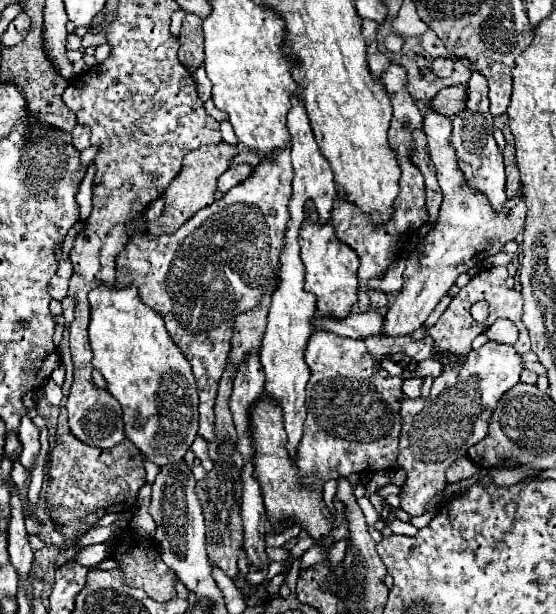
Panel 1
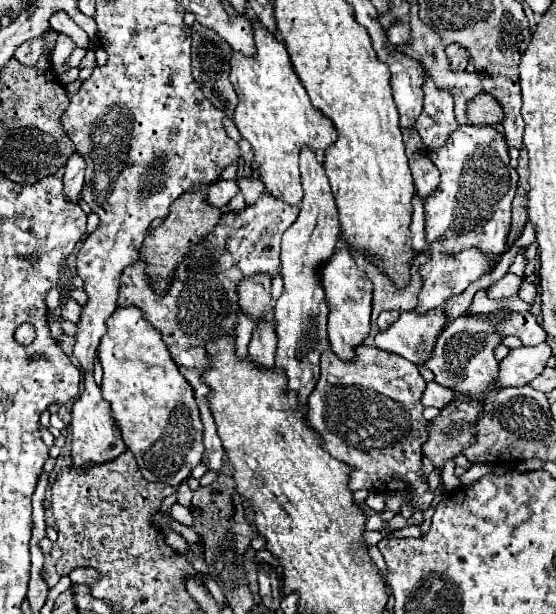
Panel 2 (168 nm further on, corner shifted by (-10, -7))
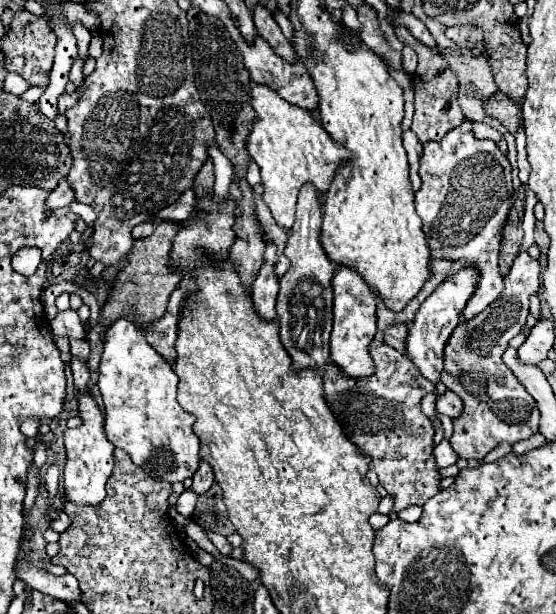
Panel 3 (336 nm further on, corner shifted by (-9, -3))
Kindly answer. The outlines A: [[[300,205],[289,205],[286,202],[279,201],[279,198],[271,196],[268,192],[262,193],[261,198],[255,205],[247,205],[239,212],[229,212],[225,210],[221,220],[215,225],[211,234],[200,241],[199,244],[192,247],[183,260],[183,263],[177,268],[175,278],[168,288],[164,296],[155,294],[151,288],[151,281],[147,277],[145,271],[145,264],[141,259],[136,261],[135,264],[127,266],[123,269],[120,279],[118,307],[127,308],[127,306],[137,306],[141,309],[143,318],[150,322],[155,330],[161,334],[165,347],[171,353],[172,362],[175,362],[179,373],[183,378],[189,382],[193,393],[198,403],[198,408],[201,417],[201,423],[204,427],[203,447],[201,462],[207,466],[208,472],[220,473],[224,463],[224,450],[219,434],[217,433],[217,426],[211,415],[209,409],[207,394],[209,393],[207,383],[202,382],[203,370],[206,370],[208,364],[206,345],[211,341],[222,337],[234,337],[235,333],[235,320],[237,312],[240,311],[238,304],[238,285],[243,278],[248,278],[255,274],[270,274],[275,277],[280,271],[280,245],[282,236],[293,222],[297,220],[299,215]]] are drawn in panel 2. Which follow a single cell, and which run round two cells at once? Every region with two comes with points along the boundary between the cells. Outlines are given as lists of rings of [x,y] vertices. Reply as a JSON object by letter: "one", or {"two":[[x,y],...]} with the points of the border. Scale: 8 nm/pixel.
{"A":"one"}

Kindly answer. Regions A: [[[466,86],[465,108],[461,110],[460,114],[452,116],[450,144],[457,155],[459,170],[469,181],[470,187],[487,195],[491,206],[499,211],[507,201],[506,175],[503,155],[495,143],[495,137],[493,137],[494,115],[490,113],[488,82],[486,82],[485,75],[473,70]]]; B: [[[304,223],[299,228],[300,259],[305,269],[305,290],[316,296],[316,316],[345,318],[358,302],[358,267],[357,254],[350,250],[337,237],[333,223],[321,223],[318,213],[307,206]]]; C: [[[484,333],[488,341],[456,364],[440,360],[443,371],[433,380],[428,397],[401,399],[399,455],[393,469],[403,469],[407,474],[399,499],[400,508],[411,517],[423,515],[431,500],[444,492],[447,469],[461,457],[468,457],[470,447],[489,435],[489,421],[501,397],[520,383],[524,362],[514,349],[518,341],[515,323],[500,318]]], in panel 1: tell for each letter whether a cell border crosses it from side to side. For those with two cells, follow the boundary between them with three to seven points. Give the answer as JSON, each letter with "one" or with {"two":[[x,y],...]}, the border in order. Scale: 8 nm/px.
{"A":"one","B":"one","C":{"two":[[488,340],[501,343],[513,345]]}}

